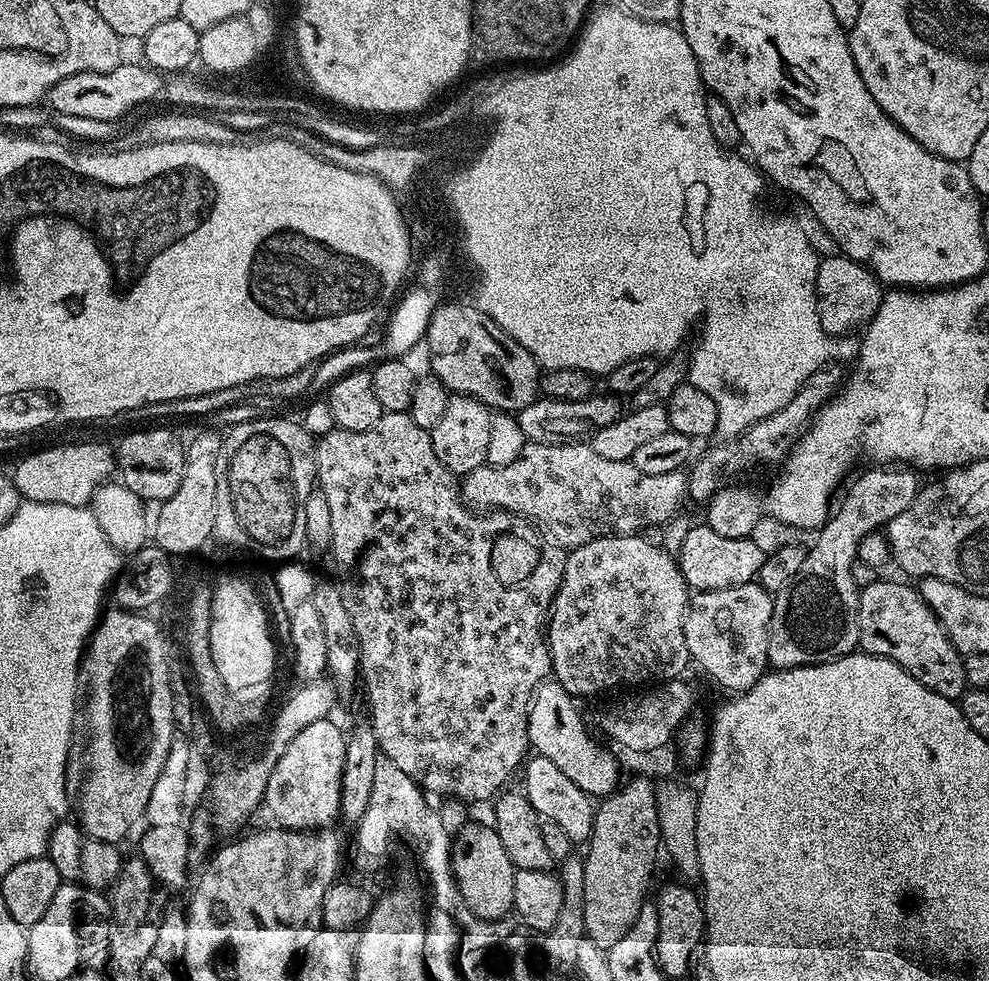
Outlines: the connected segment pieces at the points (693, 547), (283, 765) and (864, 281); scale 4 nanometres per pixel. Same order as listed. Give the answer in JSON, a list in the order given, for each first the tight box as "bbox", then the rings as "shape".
[{"bbox":[678,522,766,592],"shape":[[[700,522],[697,528],[692,528],[680,540],[678,563],[682,578],[689,589],[696,592],[710,590],[726,590],[734,586],[753,583],[762,570],[762,562],[766,555],[765,549],[760,549],[752,538],[725,538],[718,530]]]},{"bbox":[263,719,346,830],"shape":[[[335,719],[319,720],[306,726],[290,746],[286,754],[278,758],[278,766],[266,782],[263,807],[282,828],[297,830],[324,830],[340,816],[340,779],[344,773],[346,758],[346,732],[335,724]]]},{"bbox":[815,254,884,336],"shape":[[[843,254],[823,257],[815,278],[816,305],[822,328],[835,336],[843,336],[865,327],[883,300],[884,288],[867,267]]]}]

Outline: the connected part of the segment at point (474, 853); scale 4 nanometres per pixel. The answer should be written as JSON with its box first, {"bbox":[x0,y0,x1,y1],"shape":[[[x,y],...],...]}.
{"bbox":[451,822,518,921],"shape":[[[469,822],[451,841],[452,873],[465,906],[480,920],[503,921],[504,915],[513,911],[514,878],[518,870],[510,862],[510,854],[502,847],[502,838],[498,838],[495,827],[491,823]]]}

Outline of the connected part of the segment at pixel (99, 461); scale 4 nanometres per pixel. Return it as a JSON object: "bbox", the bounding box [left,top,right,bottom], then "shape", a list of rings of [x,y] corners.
{"bbox":[14,444,114,507],"shape":[[[60,444],[57,448],[44,448],[41,452],[32,452],[14,471],[16,489],[25,501],[46,502],[47,504],[65,504],[66,506],[85,507],[91,501],[95,491],[109,479],[114,472],[114,452],[104,444]]]}

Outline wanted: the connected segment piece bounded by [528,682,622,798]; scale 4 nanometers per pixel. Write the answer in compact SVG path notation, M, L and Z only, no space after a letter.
M545 682L536 689L528 711L528 743L531 751L542 758L550 758L574 786L593 798L603 798L615 792L622 783L620 764L584 729L584 720L575 708L573 697L562 685Z

